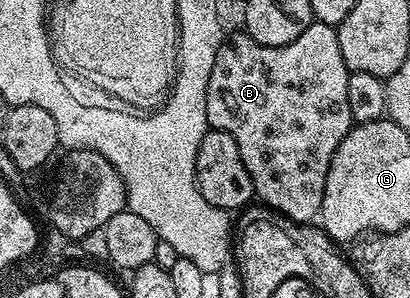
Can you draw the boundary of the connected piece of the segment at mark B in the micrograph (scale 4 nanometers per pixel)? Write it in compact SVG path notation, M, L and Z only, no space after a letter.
M314 20L298 40L290 40L285 46L263 46L246 32L239 32L233 38L231 35L218 48L218 56L214 56L214 68L206 88L209 127L234 136L238 152L242 152L242 164L250 172L255 197L261 198L259 201L265 207L276 209L277 215L301 224L311 223L319 215L330 160L354 125L346 100L350 71L346 60L342 60L336 31L337 27Z

